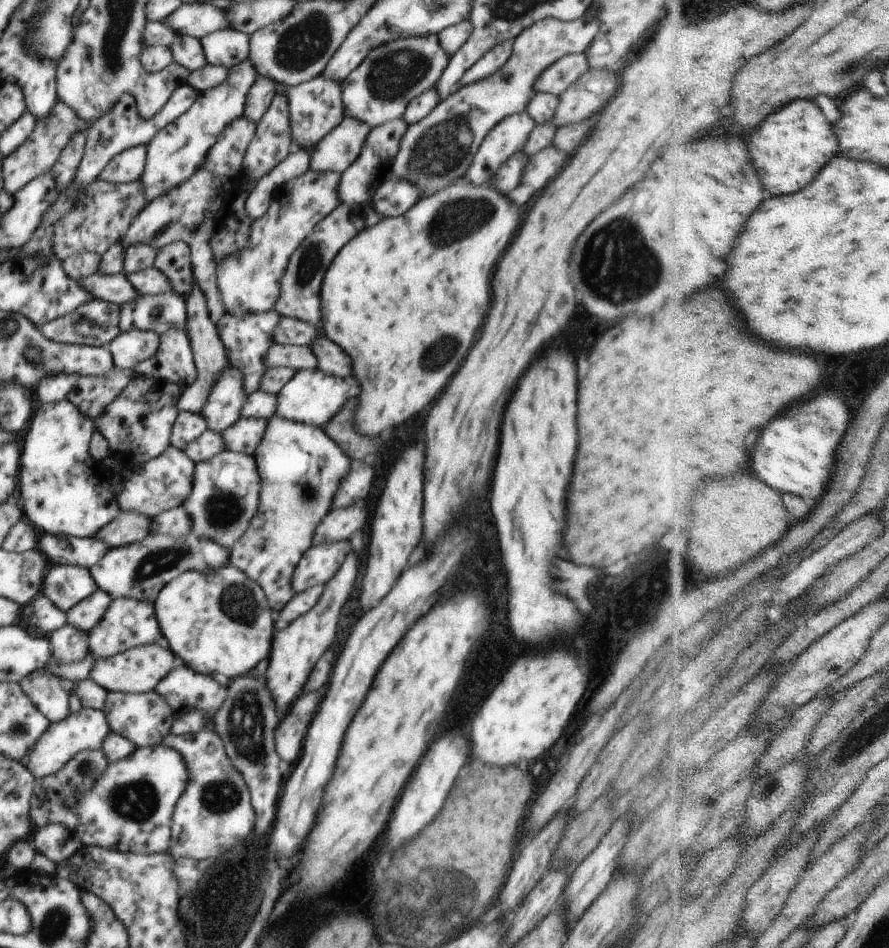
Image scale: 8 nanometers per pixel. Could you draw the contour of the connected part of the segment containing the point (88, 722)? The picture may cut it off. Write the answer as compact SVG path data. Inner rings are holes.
M83 708L80 712L70 714L65 720L58 723L50 723L48 730L40 736L40 740L26 752L26 756L20 760L36 778L58 774L60 768L64 768L74 756L84 750L103 749L104 740L108 738L111 729L103 710Z

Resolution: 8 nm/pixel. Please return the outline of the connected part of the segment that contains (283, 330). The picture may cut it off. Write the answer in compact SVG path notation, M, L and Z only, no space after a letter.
M282 317L274 328L274 342L280 345L311 346L321 334L321 326Z

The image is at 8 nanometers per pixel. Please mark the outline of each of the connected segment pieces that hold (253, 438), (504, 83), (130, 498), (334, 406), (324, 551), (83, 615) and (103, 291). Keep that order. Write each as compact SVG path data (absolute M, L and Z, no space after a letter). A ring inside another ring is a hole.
M241 417L221 434L225 450L254 455L258 444L262 441L268 426L266 418Z
M588 12L576 22L546 18L526 28L514 40L510 58L498 72L494 72L486 80L458 88L442 100L425 119L409 126L388 176L408 180L422 193L438 192L456 183L462 178L462 174L466 174L466 168L470 166L488 132L504 118L527 109L536 94L534 82L538 80L538 76L560 58L575 52L583 53L598 34L598 28L600 22L590 20Z
M170 446L163 455L143 463L134 472L123 469L120 478L119 475L117 479L110 477L111 488L118 494L116 498L120 511L128 510L152 518L164 510L182 506L186 498L192 494L196 468L196 463L188 458L185 450Z
M317 368L296 371L294 378L277 395L276 414L280 418L286 418L286 420L292 420L298 424L320 428L344 406L346 392L348 392L348 384L344 380L340 380L336 376L328 376Z
M348 542L312 546L302 556L292 574L292 590L298 593L317 585L325 585L338 572L338 566L344 562L348 552Z
M101 589L96 590L92 596L78 602L78 605L66 612L67 625L74 626L76 630L84 633L89 632L94 626L98 626L98 622L104 618L110 602L113 602L113 599L108 592Z
M97 271L92 276L80 278L77 282L88 290L88 294L120 306L126 304L126 302L134 302L139 296L138 290L132 286L124 273L104 276Z

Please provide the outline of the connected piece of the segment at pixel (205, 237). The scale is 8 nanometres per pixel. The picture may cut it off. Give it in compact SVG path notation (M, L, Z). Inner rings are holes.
M244 116L230 122L222 130L214 146L208 150L206 160L196 168L196 172L186 182L182 182L182 186L176 186L149 202L120 238L124 250L134 244L150 244L152 248L159 250L175 241L186 243L190 248L191 259L194 261L193 278L196 278L200 290L204 292L210 318L214 320L218 320L224 314L224 304L216 286L217 263L214 252L210 248L210 238L214 234L214 223L231 207L230 201L235 195L236 184L241 178L244 152L250 140L254 138L256 130L257 124L250 122Z

